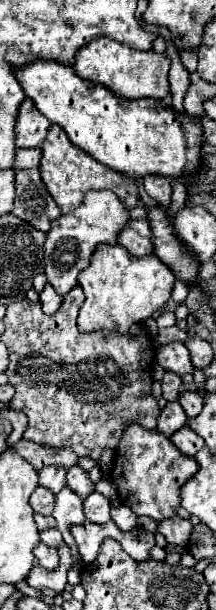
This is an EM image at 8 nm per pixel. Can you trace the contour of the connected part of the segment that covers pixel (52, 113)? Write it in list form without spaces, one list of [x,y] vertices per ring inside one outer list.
[[[36,60],[26,68],[16,68],[16,78],[36,108],[50,122],[62,126],[74,146],[112,170],[134,178],[146,174],[186,178],[200,166],[200,120],[192,122],[186,114],[166,108],[160,100],[118,98],[106,86],[80,78],[72,66],[52,60]]]

